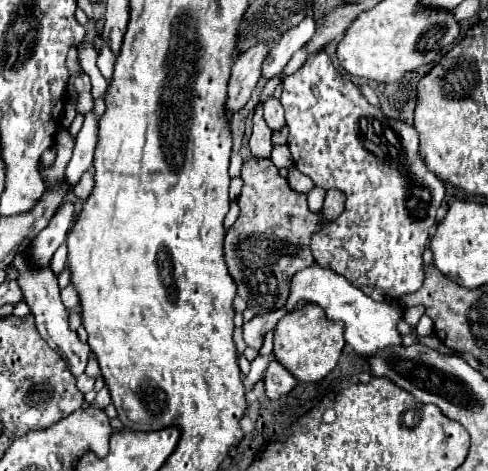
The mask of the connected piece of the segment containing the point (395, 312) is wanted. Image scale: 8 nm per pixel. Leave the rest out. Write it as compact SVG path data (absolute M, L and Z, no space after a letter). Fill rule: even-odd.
M314 263L312 267L308 267L304 271L298 271L298 275L294 275L292 285L290 285L290 297L288 297L288 303L286 303L288 311L292 311L300 299L320 305L326 311L328 319L344 321L346 343L360 357L368 357L368 355L376 353L378 349L402 343L400 333L396 331L396 321L402 319L402 309L398 309L394 303L374 301L372 297L364 295L358 287L354 287L346 277L342 277L342 275L330 271L330 269L322 269Z

